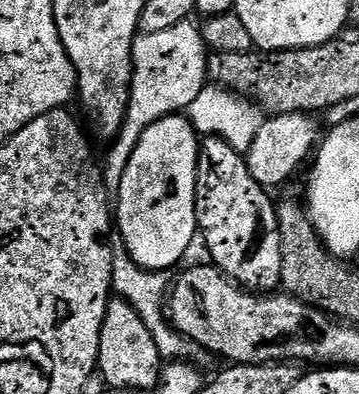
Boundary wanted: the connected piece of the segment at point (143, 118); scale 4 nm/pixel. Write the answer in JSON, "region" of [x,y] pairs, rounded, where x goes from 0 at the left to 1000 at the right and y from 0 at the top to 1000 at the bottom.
{"region":[[[524,53],[482,63],[482,74],[448,74],[448,84],[423,89],[384,86],[368,119],[368,190],[362,266],[343,310],[329,353],[312,365],[298,409],[287,414],[290,462],[304,470],[329,467],[331,452],[343,447],[345,424],[368,393],[368,378],[379,373],[393,338],[440,302],[454,302],[462,292],[496,292],[518,284],[549,256],[549,236],[560,236],[568,221],[579,218],[582,193],[577,185],[577,152],[582,147],[582,122],[565,107],[565,84],[552,66],[540,69],[540,56]]]}

